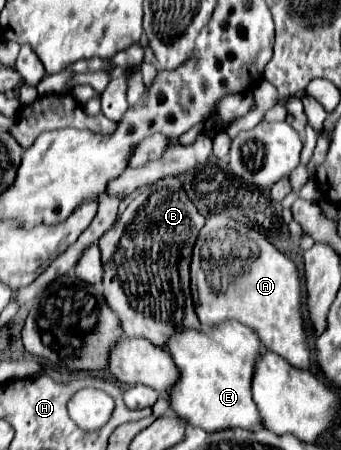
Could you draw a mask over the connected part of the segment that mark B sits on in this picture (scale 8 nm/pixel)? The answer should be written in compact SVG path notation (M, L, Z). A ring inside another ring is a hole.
M169 175L133 197L115 225L101 237L105 297L121 317L125 337L143 337L165 349L173 333L203 329L189 287L191 255L203 225L205 219L187 197L181 181Z

